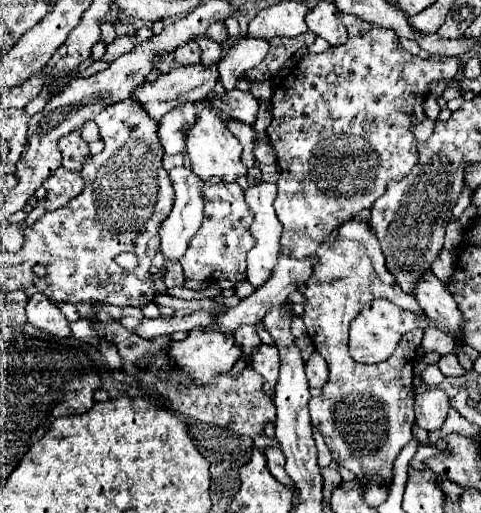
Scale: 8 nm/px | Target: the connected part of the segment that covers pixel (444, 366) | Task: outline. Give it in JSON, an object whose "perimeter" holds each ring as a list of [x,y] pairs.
{"perimeter":[[[447,354],[439,360],[439,370],[445,374],[445,376],[465,376],[465,368],[459,364],[457,360],[457,354]]]}

